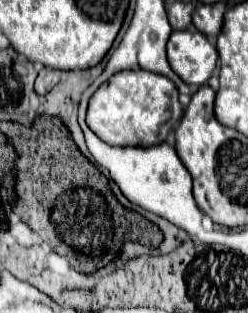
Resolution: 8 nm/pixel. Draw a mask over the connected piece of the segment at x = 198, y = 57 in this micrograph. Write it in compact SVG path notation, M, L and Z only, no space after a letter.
M197 30L173 32L167 42L167 60L185 84L205 84L217 66L217 50Z

